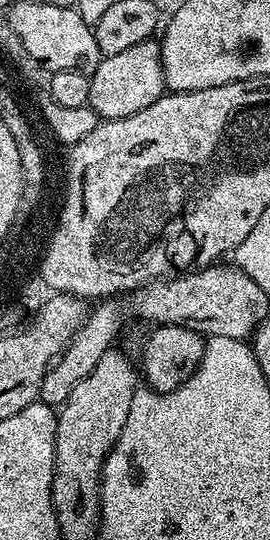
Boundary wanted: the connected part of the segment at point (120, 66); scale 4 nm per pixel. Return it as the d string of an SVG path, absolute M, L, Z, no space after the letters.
M157 41L141 42L124 52L105 55L102 63L96 68L96 72L90 75L90 109L97 112L99 119L127 118L152 104L157 98L161 98L166 90L166 82L162 79L162 60L160 46Z

